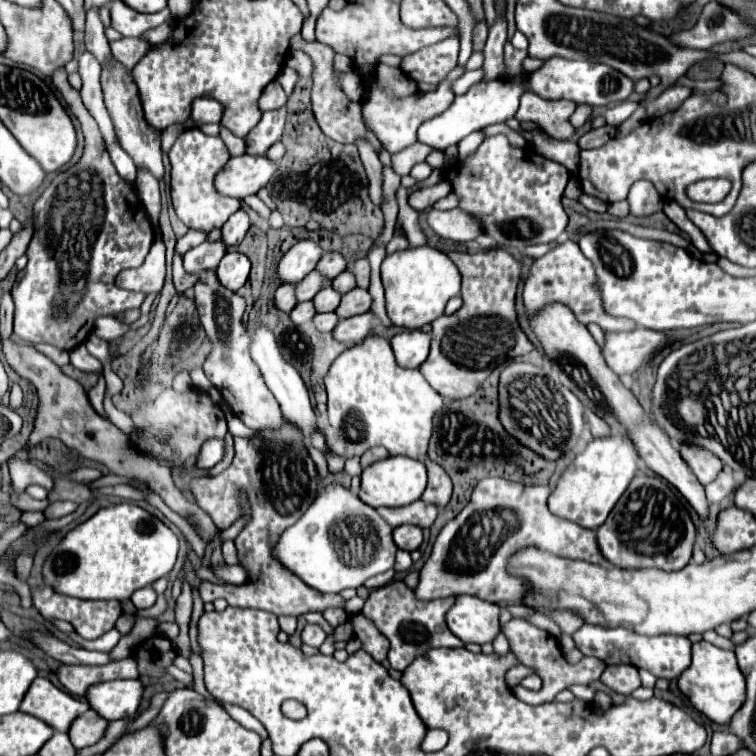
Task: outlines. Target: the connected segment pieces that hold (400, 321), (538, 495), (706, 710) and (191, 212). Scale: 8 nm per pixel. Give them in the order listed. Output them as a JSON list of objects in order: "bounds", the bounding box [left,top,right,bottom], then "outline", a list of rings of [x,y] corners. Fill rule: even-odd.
[{"bounds":[382,247,460,329],"outline":[[[408,247],[386,255],[382,261],[382,285],[386,291],[386,311],[394,325],[420,329],[444,313],[446,301],[460,295],[460,273],[446,253],[434,247]]]},{"bounds":[414,477,606,603],"outline":[[[500,477],[482,479],[468,505],[438,533],[432,555],[420,571],[420,583],[414,591],[416,597],[430,601],[440,597],[472,595],[490,603],[520,601],[526,593],[526,583],[508,575],[506,563],[510,555],[528,545],[546,549],[560,557],[606,565],[596,543],[596,533],[552,515],[546,507],[548,495],[550,489],[544,485],[522,485]]]},{"bounds":[678,641,746,725],"outline":[[[700,641],[692,645],[692,663],[678,677],[678,689],[690,699],[690,703],[700,713],[704,713],[710,721],[720,723],[720,725],[726,725],[732,719],[732,715],[742,707],[744,697],[746,697],[744,695],[744,675],[738,669],[734,653],[718,649],[708,641]]]},{"bounds":[168,129,240,233],"outline":[[[186,129],[168,153],[170,157],[170,189],[176,215],[188,225],[188,229],[210,233],[222,227],[232,213],[240,209],[240,201],[224,197],[214,189],[214,175],[228,163],[230,155],[220,137],[208,137],[200,129]]]}]

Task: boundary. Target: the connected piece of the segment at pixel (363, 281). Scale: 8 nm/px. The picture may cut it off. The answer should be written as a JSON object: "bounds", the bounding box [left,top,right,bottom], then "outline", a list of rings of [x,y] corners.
{"bounds":[352,259,370,289],"outline":[[[356,259],[354,265],[352,265],[352,273],[356,273],[356,287],[368,289],[368,283],[370,283],[368,259]]]}

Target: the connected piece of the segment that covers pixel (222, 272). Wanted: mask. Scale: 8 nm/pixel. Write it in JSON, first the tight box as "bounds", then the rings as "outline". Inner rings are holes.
{"bounds":[216,253,250,291],"outline":[[[226,253],[216,269],[220,285],[224,285],[230,291],[238,291],[250,273],[250,261],[242,253]]]}

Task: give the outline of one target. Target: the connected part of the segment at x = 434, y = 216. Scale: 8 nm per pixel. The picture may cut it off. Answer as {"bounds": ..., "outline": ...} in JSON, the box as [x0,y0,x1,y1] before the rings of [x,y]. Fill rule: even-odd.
{"bounds":[428,209,480,243],"outline":[[[450,209],[450,211],[430,211],[428,215],[430,227],[444,239],[452,239],[458,243],[472,241],[480,237],[480,225],[464,213],[464,209]]]}

